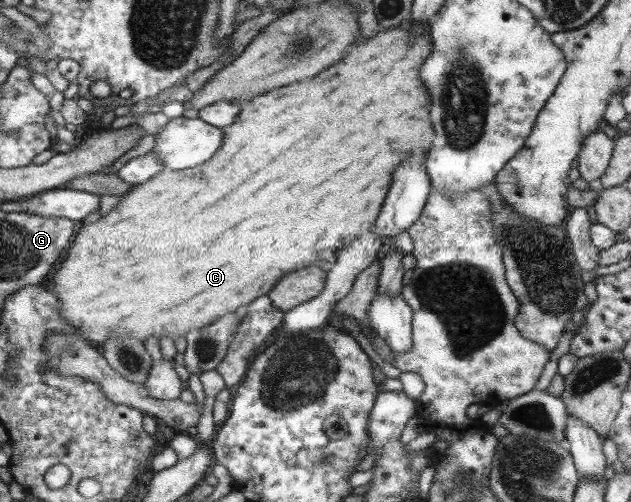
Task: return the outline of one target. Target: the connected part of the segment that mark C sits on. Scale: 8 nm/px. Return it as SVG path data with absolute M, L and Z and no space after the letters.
M426 21L423 32L417 36L410 35L411 23L406 22L393 28L376 32L371 38L356 41L352 47L346 49L346 57L342 57L338 63L326 67L320 71L320 75L312 79L302 79L298 83L290 83L286 87L276 88L266 93L240 101L241 112L238 119L224 127L220 149L204 164L183 170L171 170L162 168L152 179L130 187L122 197L118 199L118 206L106 217L98 217L93 224L84 225L77 233L74 243L71 245L70 257L66 263L62 263L62 269L52 276L49 283L50 291L59 299L59 312L72 323L72 329L76 336L93 342L94 345L104 344L108 335L118 337L136 337L140 342L146 337L184 337L190 329L198 329L204 325L210 325L217 321L225 313L233 313L236 307L250 303L252 299L266 296L274 283L290 271L298 271L311 266L318 267L324 272L334 268L336 254L352 245L362 233L372 227L374 221L380 215L384 193L388 191L388 185L392 181L392 171L406 161L408 157L418 157L418 161L424 163L426 149L430 149L434 141L434 131L428 119L430 111L430 97L426 93L426 87L422 85L418 73L420 65L430 55L433 42L430 39L430 21Z

